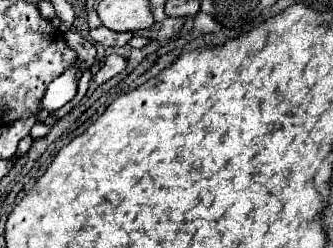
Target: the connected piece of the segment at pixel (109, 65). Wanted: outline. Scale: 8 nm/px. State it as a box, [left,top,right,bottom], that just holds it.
[94,55,126,85]

